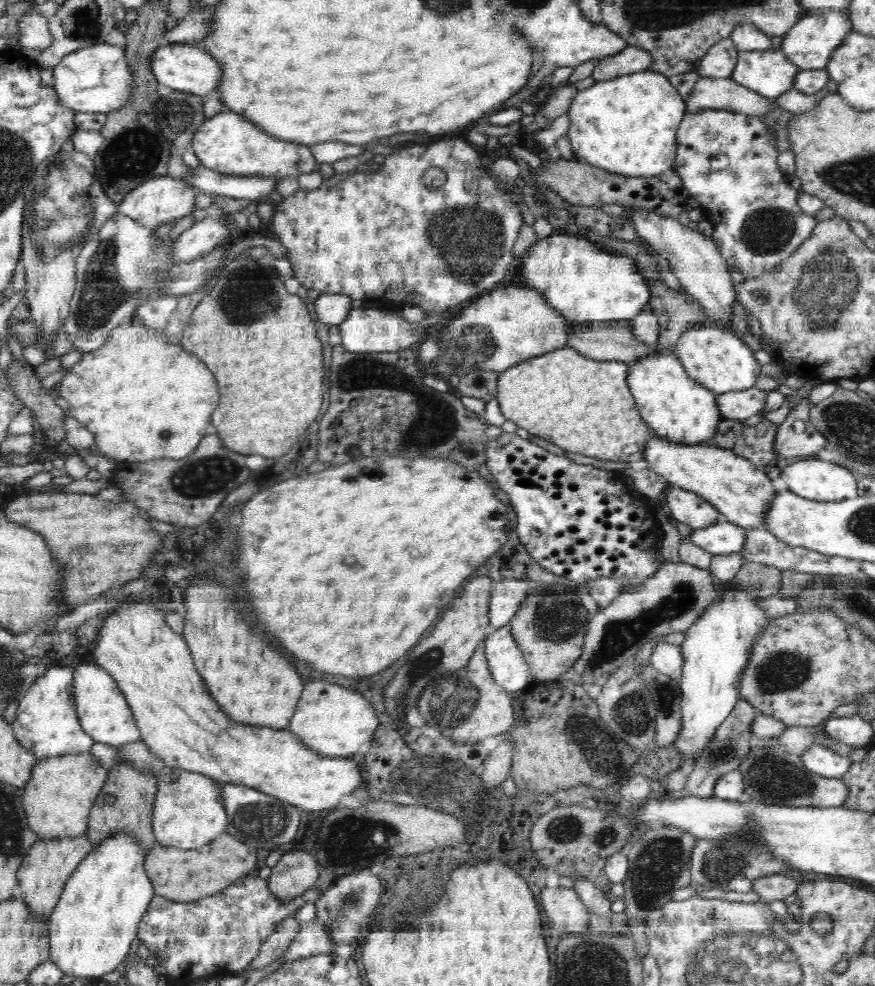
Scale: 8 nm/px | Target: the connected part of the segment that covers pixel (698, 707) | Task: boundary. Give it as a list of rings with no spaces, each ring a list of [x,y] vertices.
[[[732,590],[705,608],[704,614],[688,628],[681,645],[684,660],[681,682],[680,734],[673,742],[682,755],[682,769],[688,772],[694,761],[703,756],[716,731],[730,716],[739,700],[740,677],[751,660],[756,641],[772,626],[772,619],[756,608],[758,598]]]

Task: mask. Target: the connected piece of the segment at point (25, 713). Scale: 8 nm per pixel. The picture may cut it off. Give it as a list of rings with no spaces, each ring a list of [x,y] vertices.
[[[66,666],[48,668],[18,700],[12,730],[20,746],[27,747],[37,761],[52,756],[82,755],[94,745],[95,739],[83,731],[76,712],[74,674],[75,669]]]

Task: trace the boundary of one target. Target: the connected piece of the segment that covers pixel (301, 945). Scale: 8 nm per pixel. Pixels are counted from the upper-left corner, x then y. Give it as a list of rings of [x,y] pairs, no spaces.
[[[318,920],[308,921],[301,923],[300,932],[292,940],[292,944],[284,950],[284,956],[280,956],[280,959],[284,958],[289,963],[293,960],[306,958],[309,955],[330,954],[332,950],[334,950],[334,941],[330,939],[330,933],[326,931],[326,925]]]

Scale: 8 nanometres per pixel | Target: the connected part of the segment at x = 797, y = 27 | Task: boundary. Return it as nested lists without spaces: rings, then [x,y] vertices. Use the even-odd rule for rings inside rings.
[[[818,9],[805,13],[796,24],[783,34],[780,50],[787,55],[800,70],[826,68],[831,54],[846,41],[853,26],[847,10]]]

